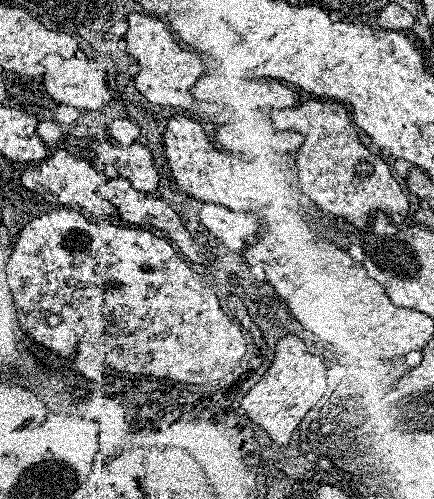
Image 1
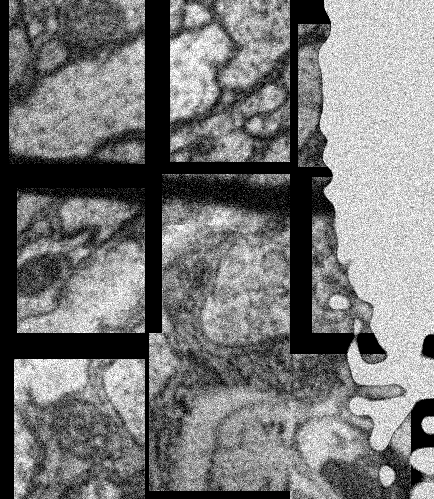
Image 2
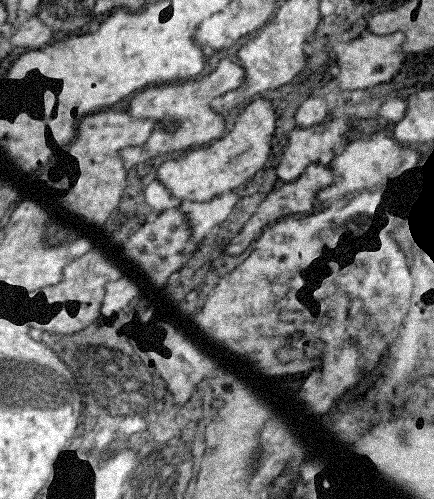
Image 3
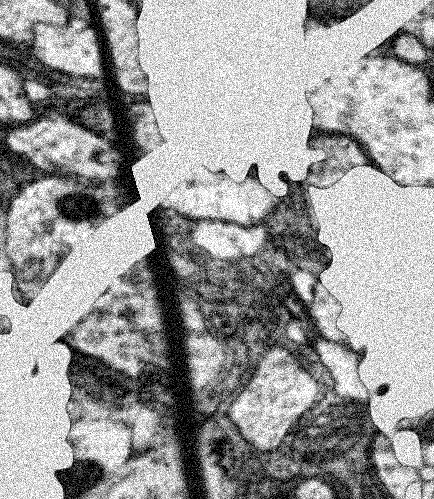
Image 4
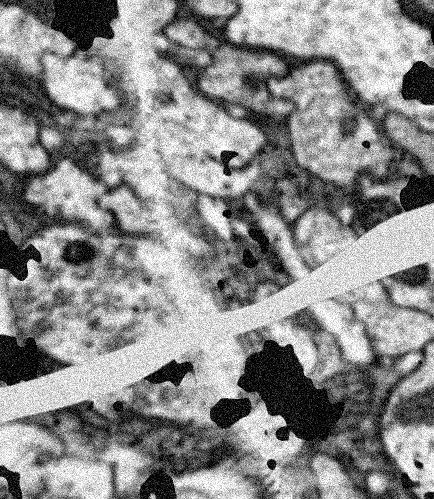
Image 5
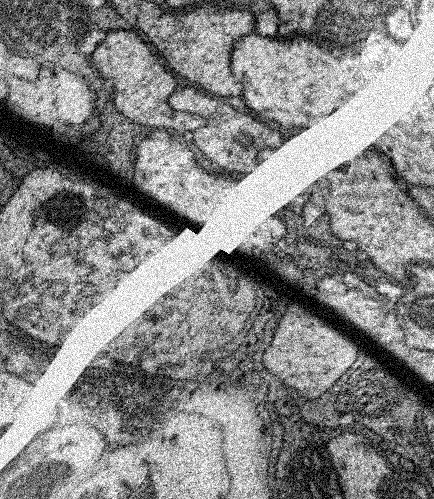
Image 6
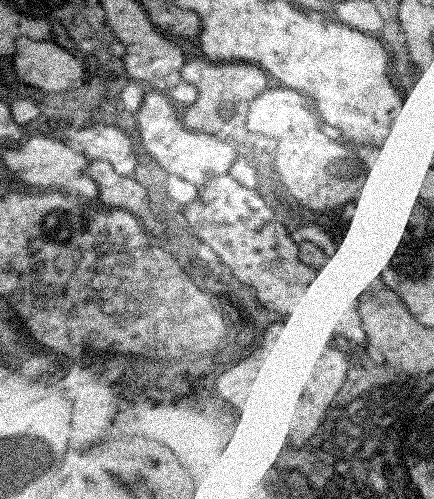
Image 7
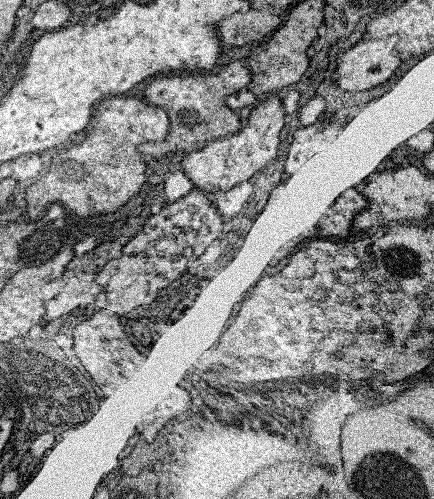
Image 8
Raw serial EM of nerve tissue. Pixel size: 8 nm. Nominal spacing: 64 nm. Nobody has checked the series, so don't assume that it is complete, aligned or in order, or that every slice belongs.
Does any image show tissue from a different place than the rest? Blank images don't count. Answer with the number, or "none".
none

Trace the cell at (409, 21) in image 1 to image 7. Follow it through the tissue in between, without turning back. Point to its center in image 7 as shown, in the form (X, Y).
(360, 14)

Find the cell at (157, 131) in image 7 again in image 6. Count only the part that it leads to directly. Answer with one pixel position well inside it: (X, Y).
(166, 175)

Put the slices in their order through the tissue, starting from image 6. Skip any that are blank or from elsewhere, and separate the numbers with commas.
6, 2, 4, 5, 1, 3, 8, 7

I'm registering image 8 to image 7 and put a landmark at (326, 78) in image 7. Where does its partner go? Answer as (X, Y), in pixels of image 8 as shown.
(88, 79)

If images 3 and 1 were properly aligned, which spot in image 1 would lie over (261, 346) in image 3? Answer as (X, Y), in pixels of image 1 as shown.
(165, 348)

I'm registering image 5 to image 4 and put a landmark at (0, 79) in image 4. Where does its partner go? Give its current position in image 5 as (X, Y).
(15, 121)

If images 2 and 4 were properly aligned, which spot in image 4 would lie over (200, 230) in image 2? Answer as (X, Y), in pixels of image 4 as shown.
(217, 281)

